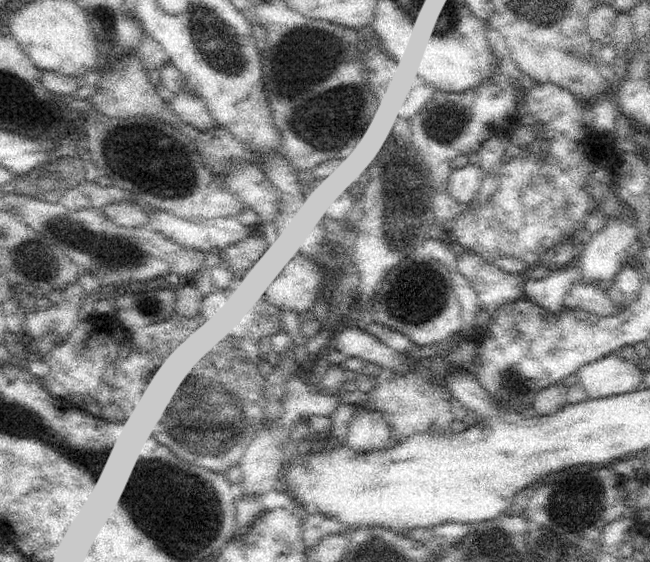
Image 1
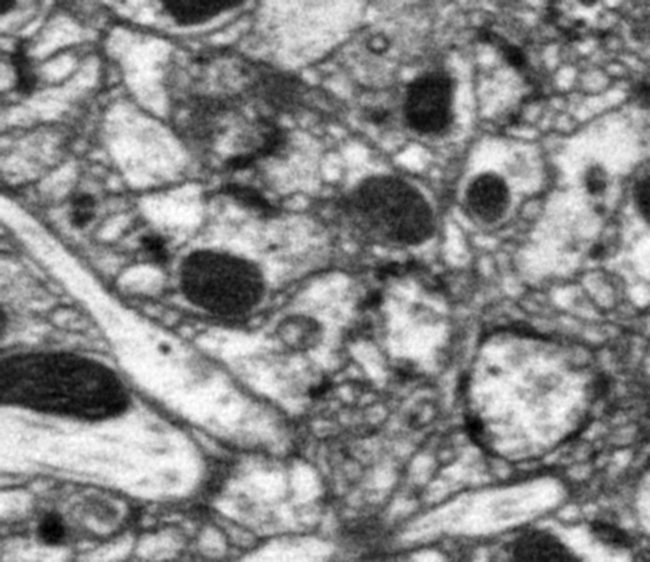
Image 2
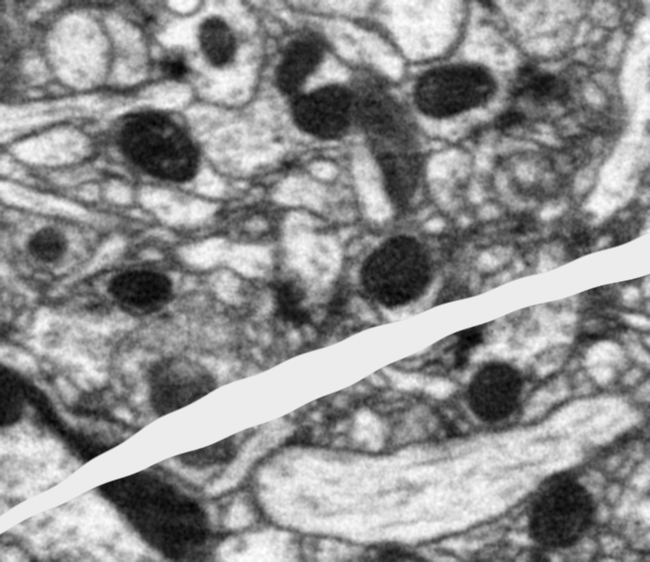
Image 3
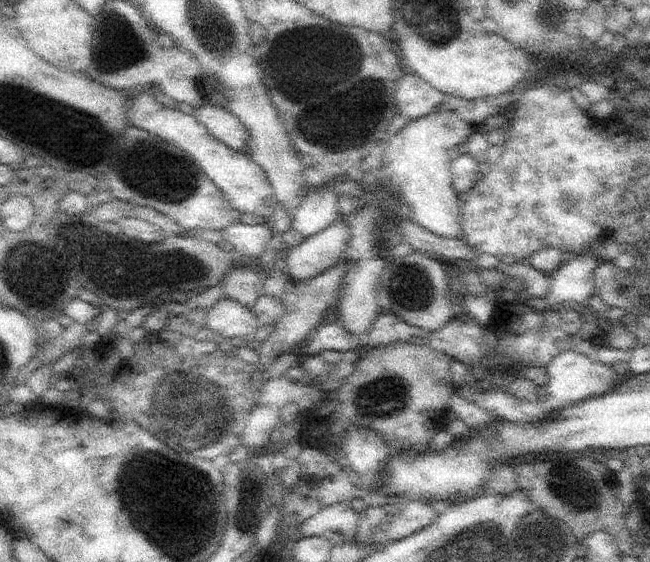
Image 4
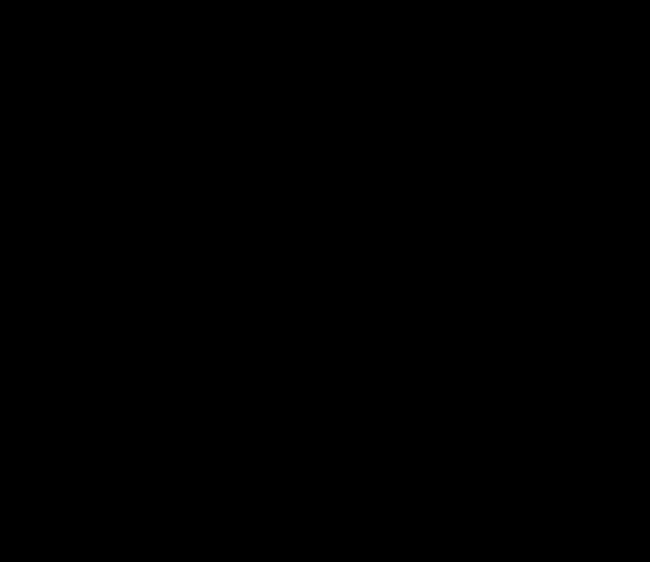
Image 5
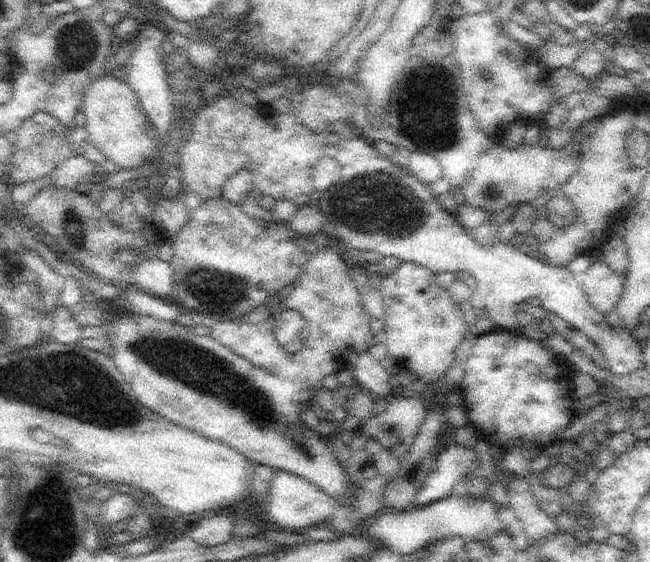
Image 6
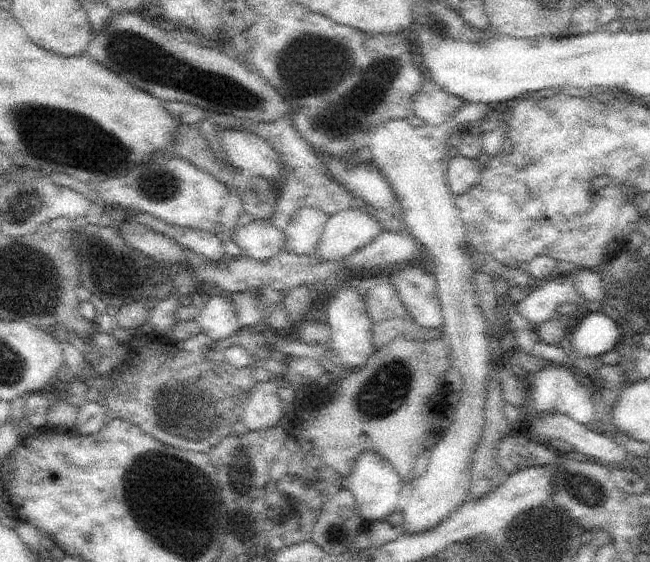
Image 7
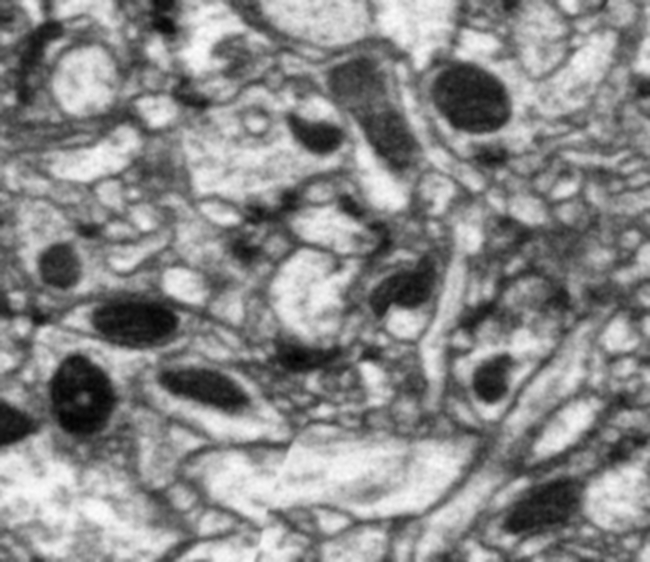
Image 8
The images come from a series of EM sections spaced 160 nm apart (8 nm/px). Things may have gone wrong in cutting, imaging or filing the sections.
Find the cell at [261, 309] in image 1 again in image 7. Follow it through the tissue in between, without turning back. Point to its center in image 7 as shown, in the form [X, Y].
[220, 320]

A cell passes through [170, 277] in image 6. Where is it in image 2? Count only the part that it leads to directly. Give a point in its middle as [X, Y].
[146, 280]

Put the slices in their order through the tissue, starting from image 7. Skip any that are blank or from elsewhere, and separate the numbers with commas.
7, 4, 1, 3, 8, 6, 2

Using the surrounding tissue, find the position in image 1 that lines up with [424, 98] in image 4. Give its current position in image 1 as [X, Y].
[431, 102]

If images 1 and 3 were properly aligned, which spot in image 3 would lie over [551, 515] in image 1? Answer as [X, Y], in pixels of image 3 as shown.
[545, 521]

